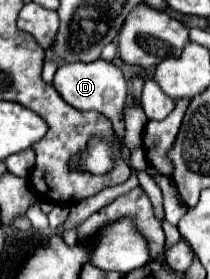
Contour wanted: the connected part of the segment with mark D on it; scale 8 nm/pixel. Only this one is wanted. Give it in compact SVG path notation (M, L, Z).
M97 59L95 63L65 63L57 69L53 87L59 91L59 95L75 109L89 111L95 109L97 113L103 113L113 121L113 128L117 135L124 135L124 123L122 121L125 97L127 94L127 79L123 77L121 69L115 63L107 63L103 59Z

